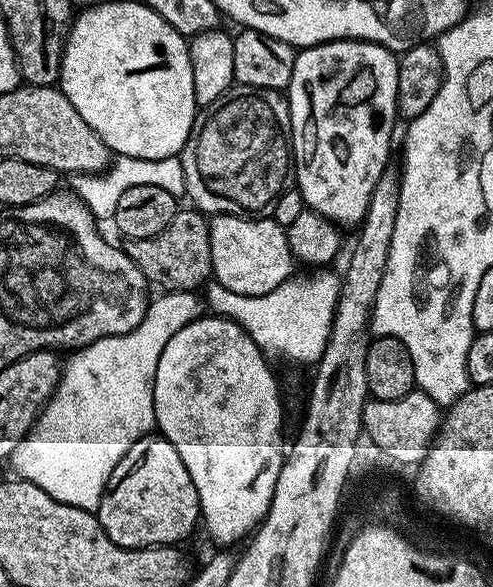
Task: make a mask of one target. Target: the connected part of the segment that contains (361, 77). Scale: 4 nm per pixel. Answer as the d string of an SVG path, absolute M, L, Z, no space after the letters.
M345 40L342 42L324 42L320 46L306 46L297 53L294 60L294 72L290 76L290 84L286 91L288 99L288 111L290 112L290 124L292 125L292 156L294 159L294 182L302 192L304 205L315 214L320 214L324 218L329 218L341 228L359 227L364 221L364 213L370 204L370 196L374 192L374 184L382 176L382 172L390 165L388 153L392 146L392 129L398 123L398 111L396 101L398 100L398 68L400 63L397 55L385 46L379 46L373 42L354 42Z

